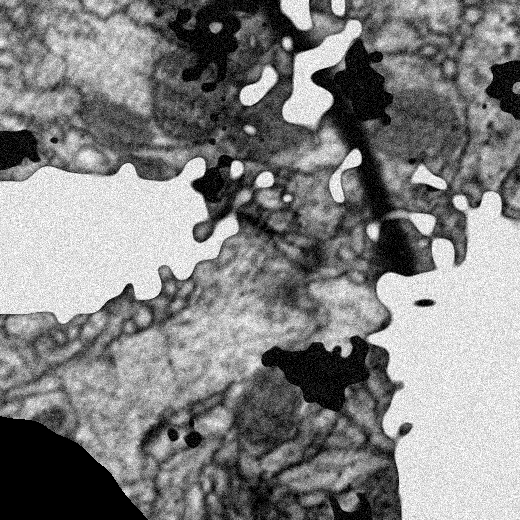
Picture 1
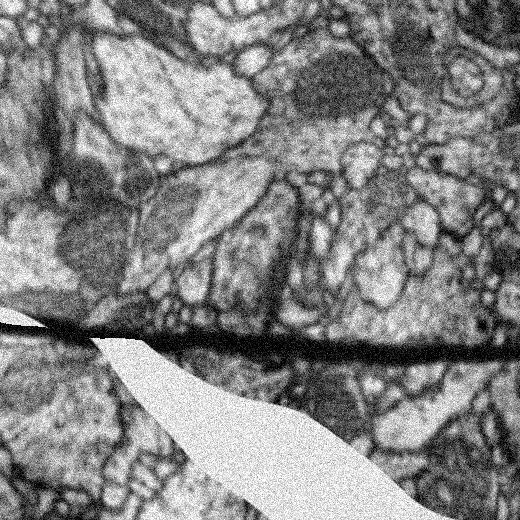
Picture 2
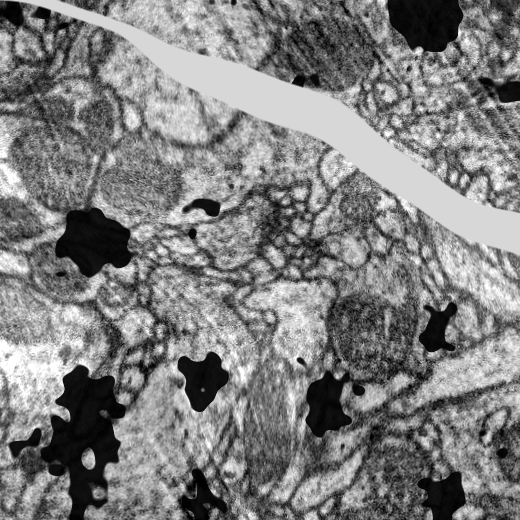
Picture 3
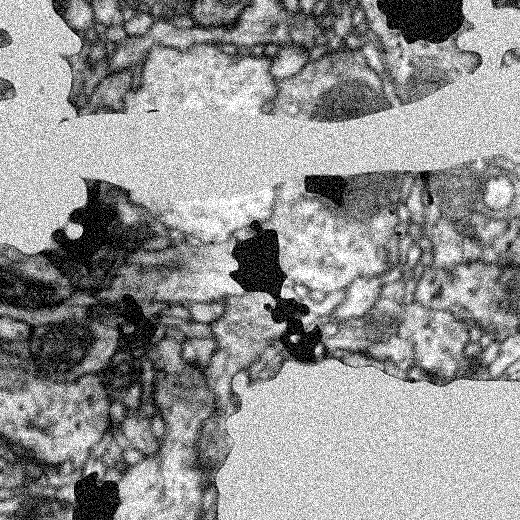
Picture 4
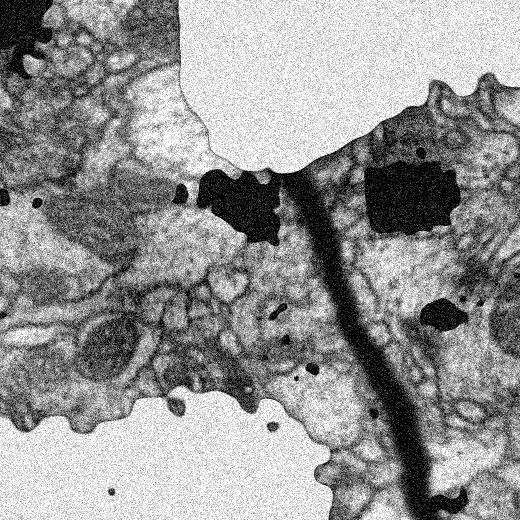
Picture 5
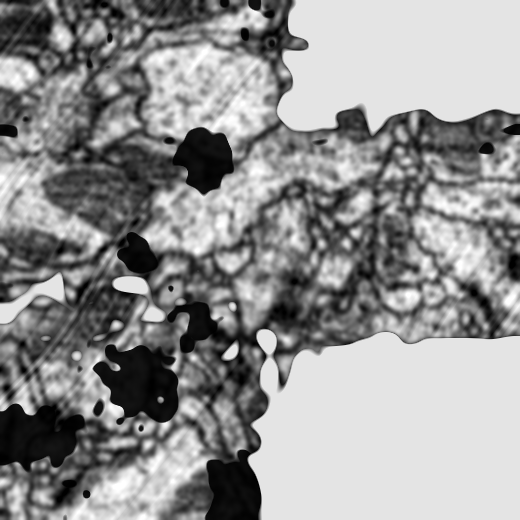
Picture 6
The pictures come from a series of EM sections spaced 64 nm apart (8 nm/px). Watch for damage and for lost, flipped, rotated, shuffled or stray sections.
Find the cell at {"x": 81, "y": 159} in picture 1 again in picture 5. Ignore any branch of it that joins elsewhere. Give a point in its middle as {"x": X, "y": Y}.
{"x": 18, "y": 338}

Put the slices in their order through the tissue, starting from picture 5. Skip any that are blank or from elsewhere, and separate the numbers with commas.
5, 6, 4, 2, 3, 1

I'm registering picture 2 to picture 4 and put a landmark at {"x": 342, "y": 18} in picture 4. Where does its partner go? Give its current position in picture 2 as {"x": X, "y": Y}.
{"x": 295, "y": 6}

